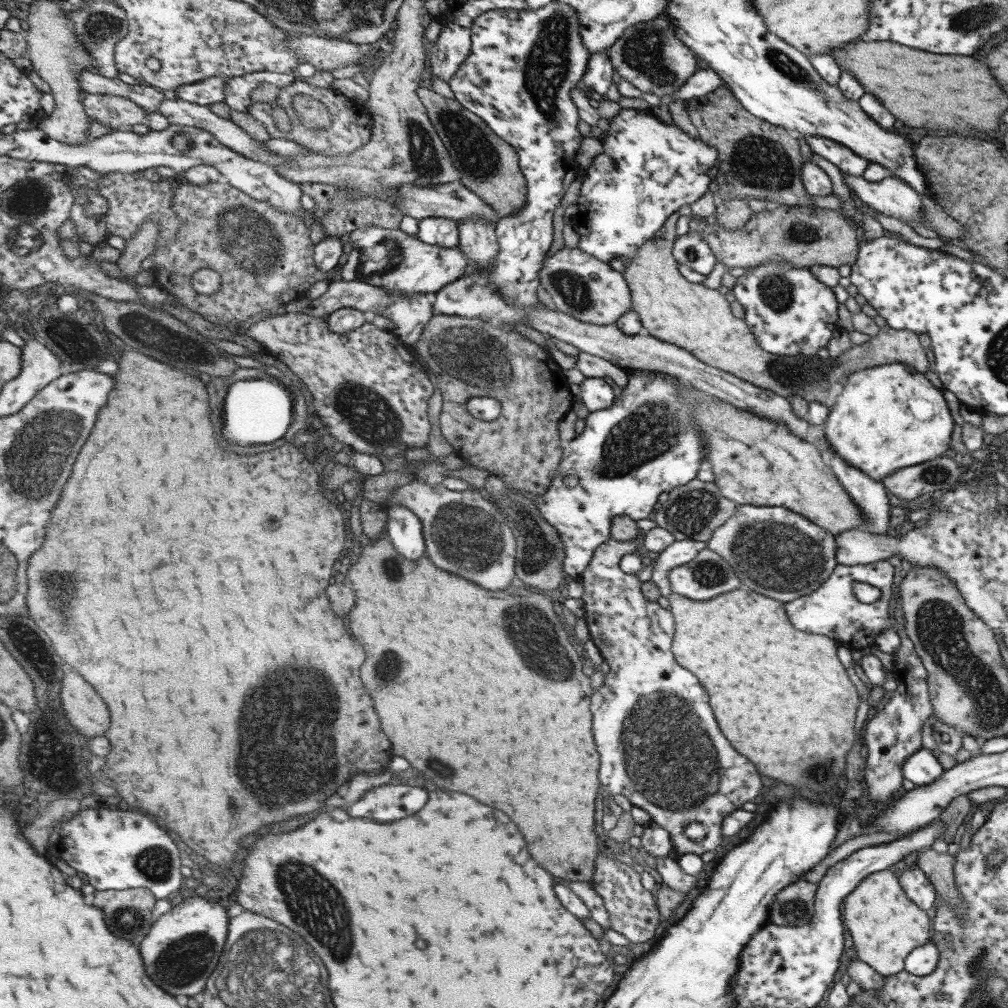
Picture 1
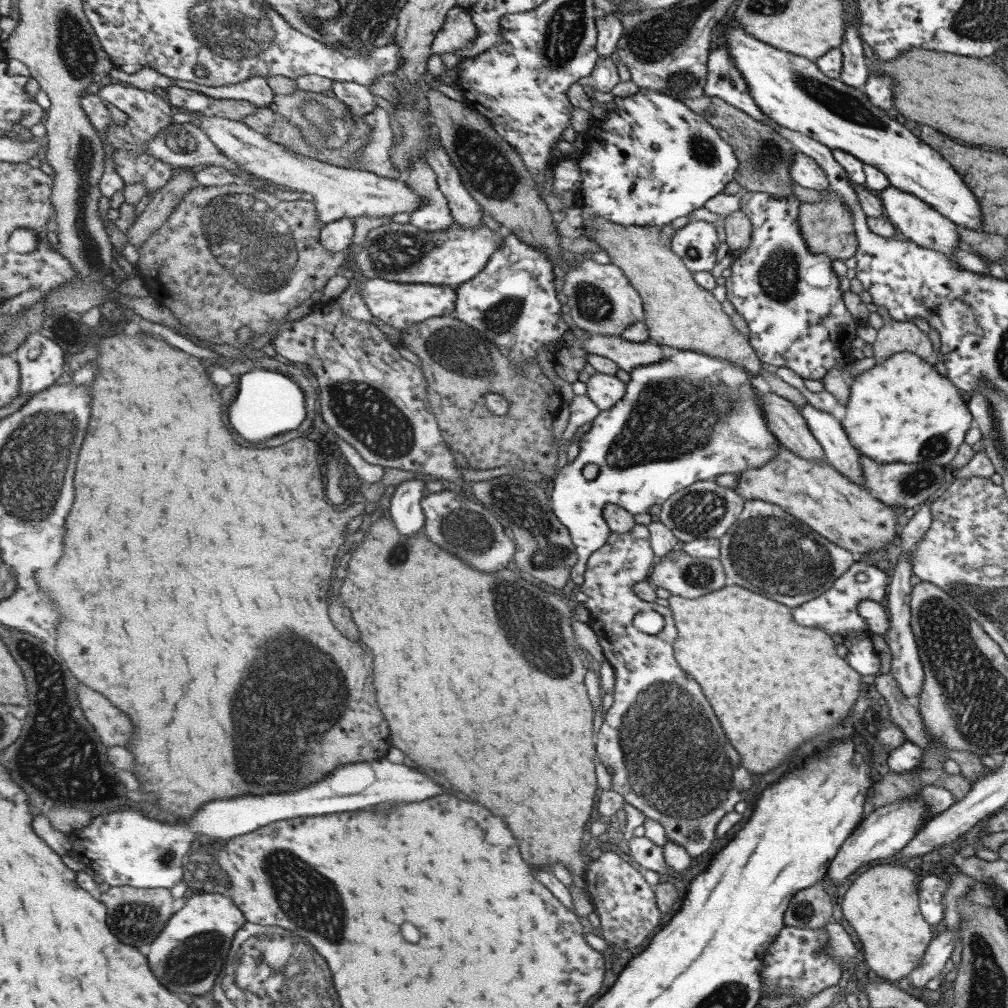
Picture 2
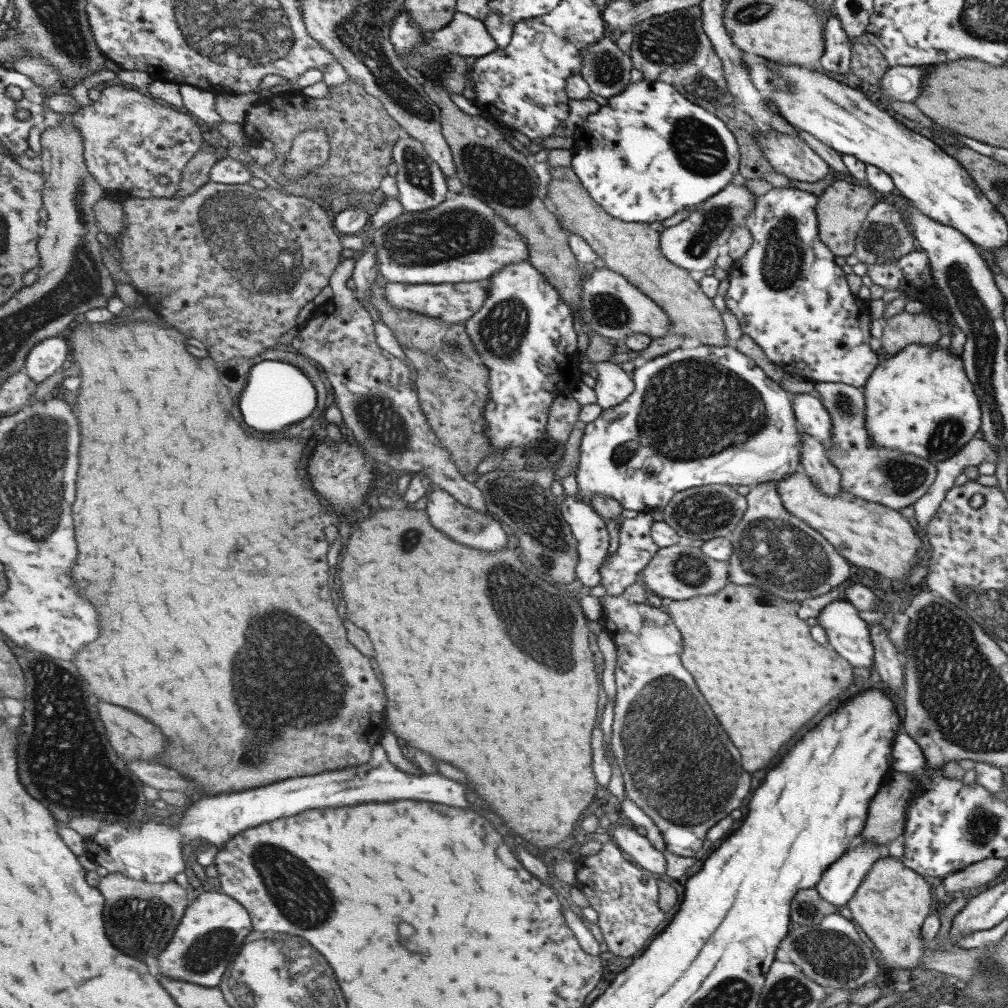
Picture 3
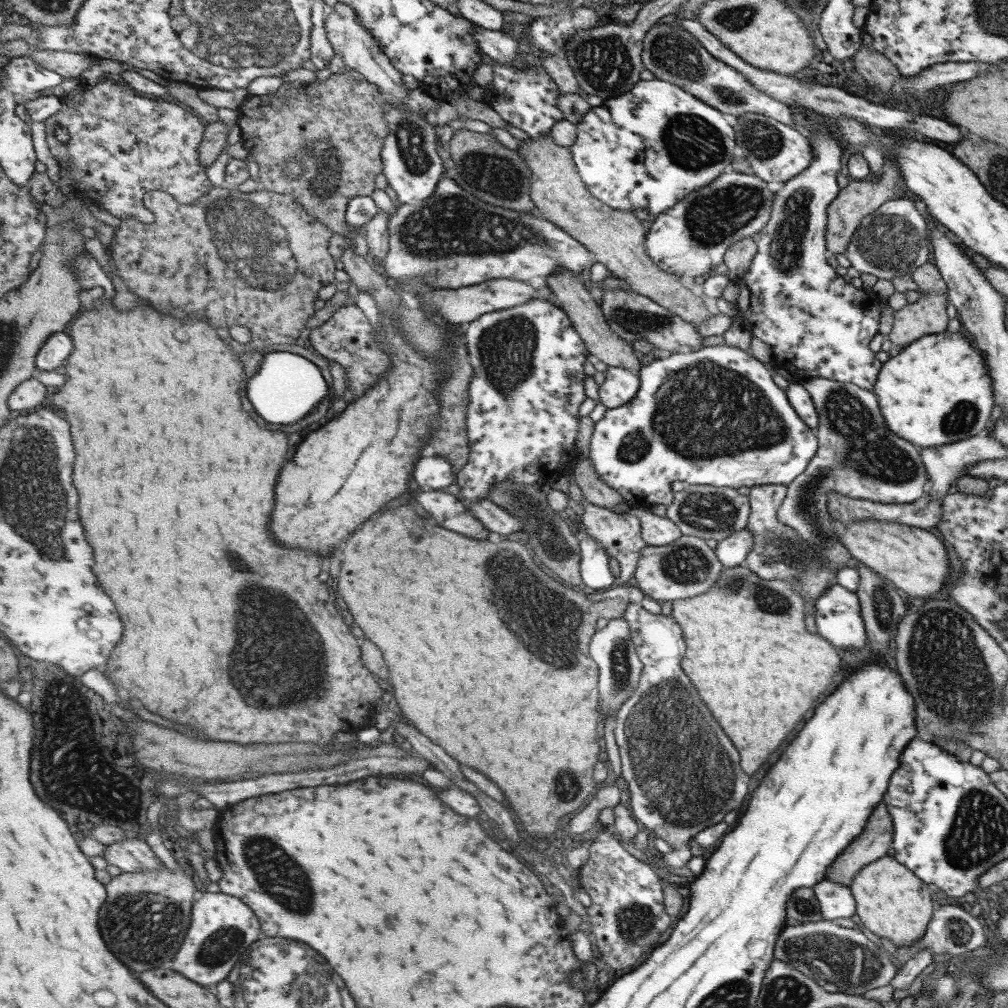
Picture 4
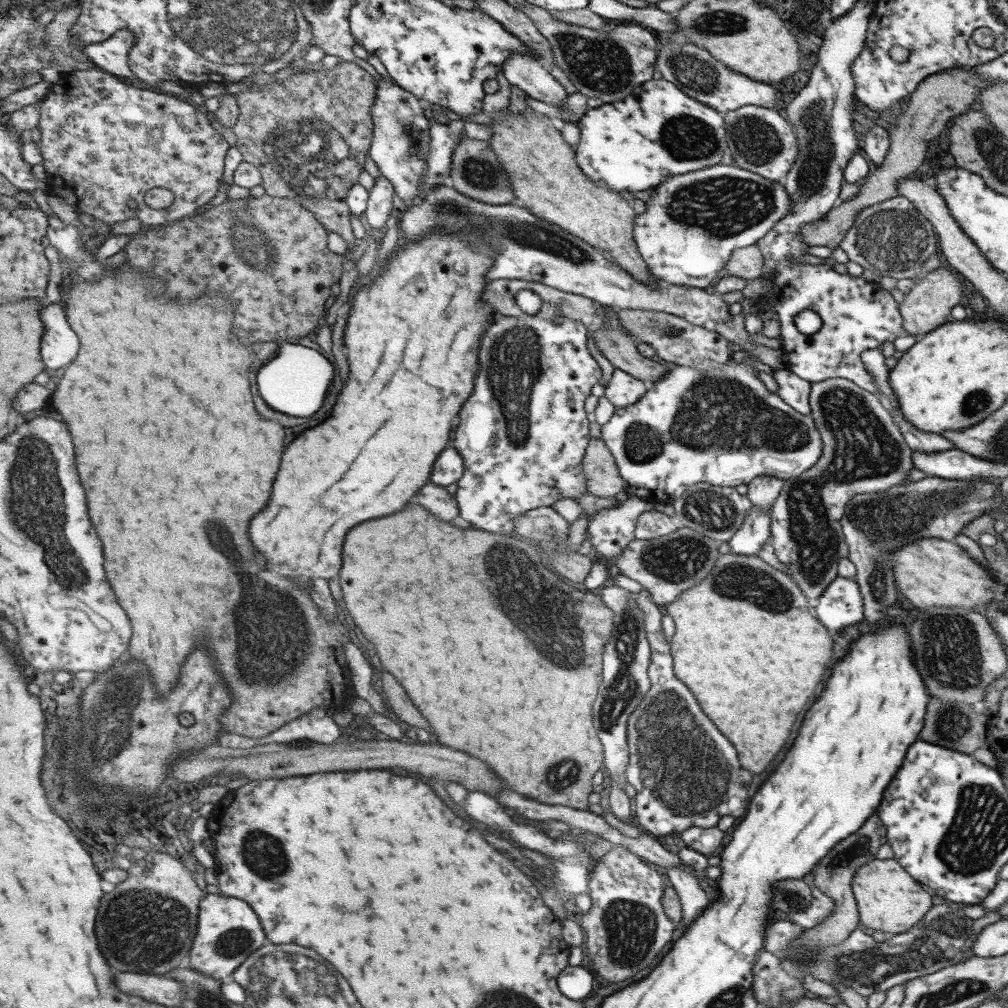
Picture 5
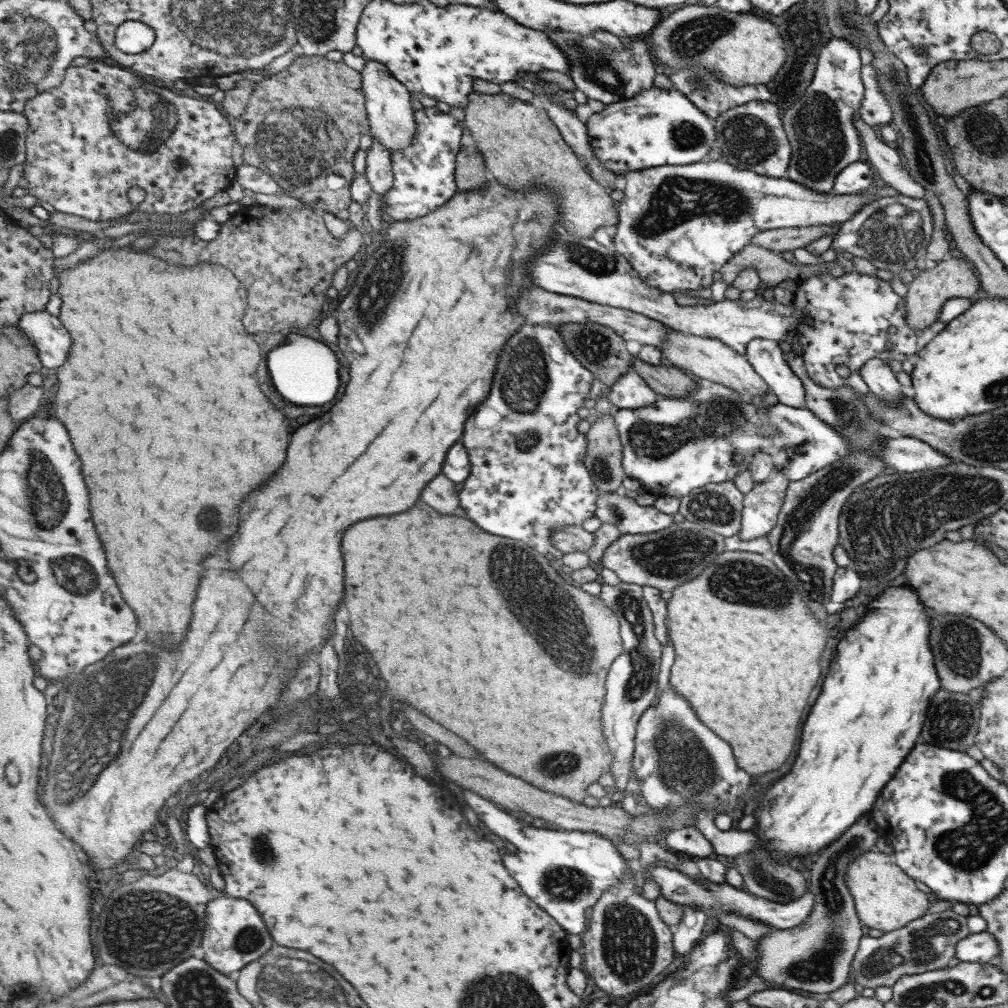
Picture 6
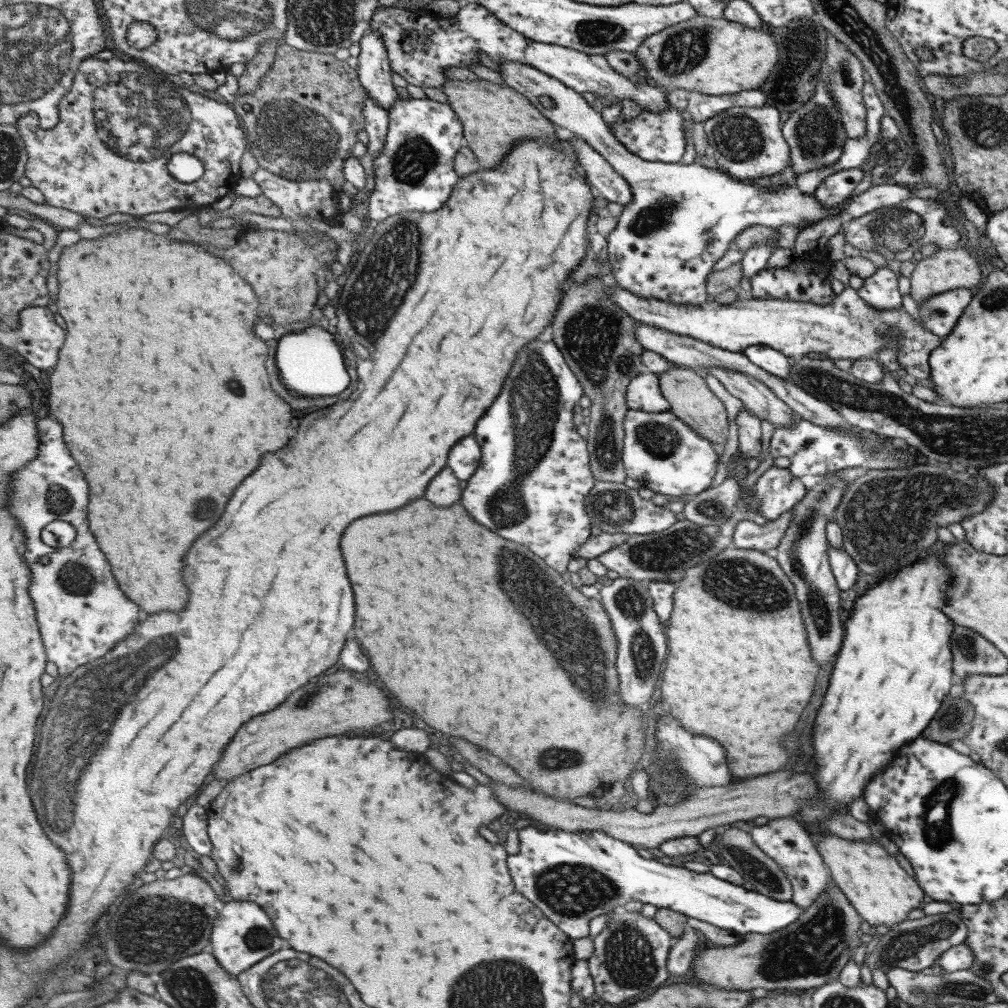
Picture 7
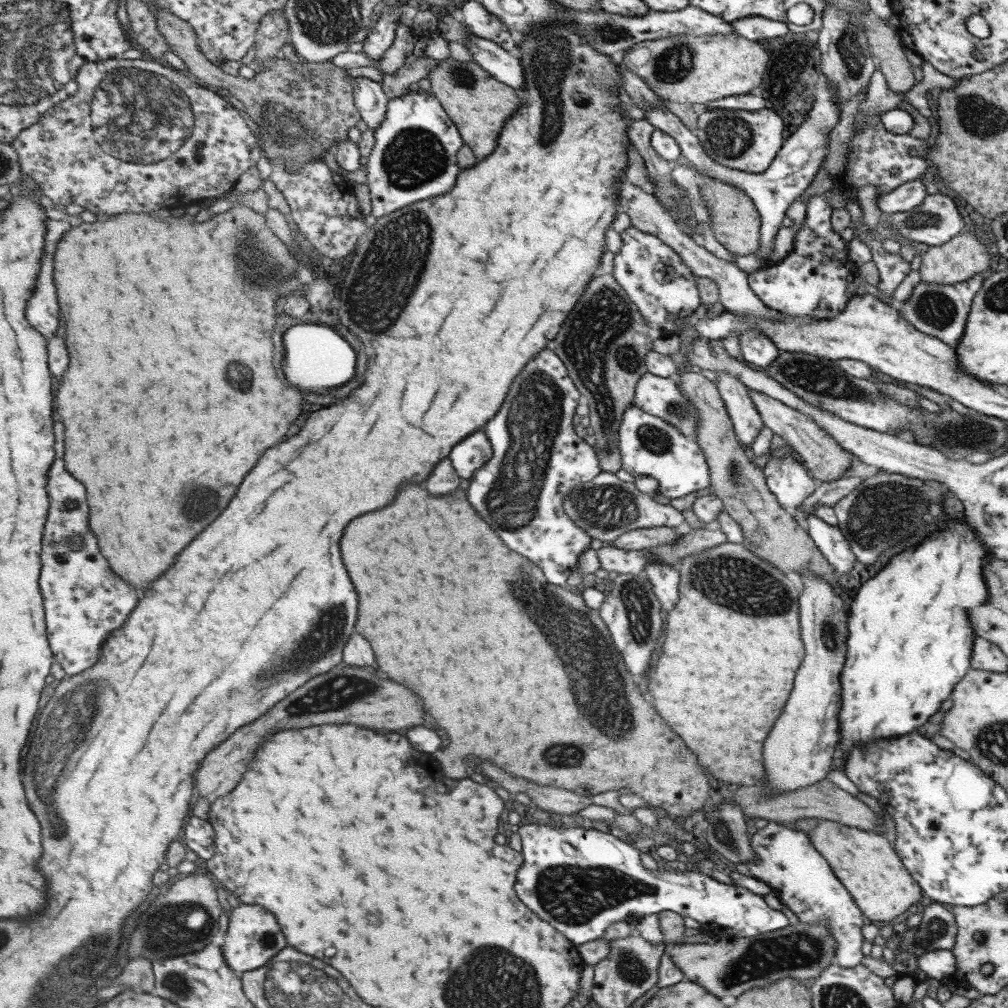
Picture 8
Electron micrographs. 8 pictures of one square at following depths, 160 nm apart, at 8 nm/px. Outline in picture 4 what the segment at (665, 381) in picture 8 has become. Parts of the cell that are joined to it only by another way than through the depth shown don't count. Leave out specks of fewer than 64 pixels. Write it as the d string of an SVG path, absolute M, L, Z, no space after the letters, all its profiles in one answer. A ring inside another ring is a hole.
M609 365L604 373L604 382L597 387L597 392L600 402L612 409L629 402L635 396L638 386L637 373Z

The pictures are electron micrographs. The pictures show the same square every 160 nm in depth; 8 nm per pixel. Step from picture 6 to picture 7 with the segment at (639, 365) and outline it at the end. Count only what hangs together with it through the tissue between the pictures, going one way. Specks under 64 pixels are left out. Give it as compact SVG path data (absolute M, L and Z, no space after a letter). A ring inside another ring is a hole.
M675 366L658 375L658 385L661 394L669 403L670 412L701 438L707 438L716 454L720 455L725 446L727 412L723 403L709 391L703 379L704 375L696 370Z

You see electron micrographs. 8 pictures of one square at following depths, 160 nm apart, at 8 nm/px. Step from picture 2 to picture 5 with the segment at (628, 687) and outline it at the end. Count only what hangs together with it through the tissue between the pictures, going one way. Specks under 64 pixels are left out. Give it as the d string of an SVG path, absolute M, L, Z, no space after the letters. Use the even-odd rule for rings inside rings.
M629 495L619 506L601 509L589 522L587 541L609 562L617 560L619 552L635 540L634 524L638 514L651 507L651 501ZM637 598L637 608L643 614L644 629L650 650L650 663L647 669L649 690L626 720L629 755L626 783L631 784L635 789L635 795L631 800L633 816L643 832L654 838L672 833L679 834L689 827L713 828L722 816L741 818L749 802L747 786L753 774L739 766L733 746L699 710L691 692L673 676L673 670L671 670L672 642L669 640L669 634L665 634L665 622L661 622L665 614L661 614L649 598ZM677 866L663 870L667 883L675 889L681 909L681 930L688 928L696 918L699 918L706 906L710 905L710 898L698 886L691 886L691 872L680 872Z

